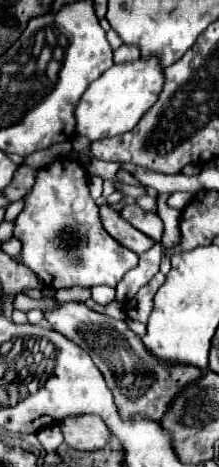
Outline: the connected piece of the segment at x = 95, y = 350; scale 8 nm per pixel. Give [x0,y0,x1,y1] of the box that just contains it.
[45,301,201,421]

